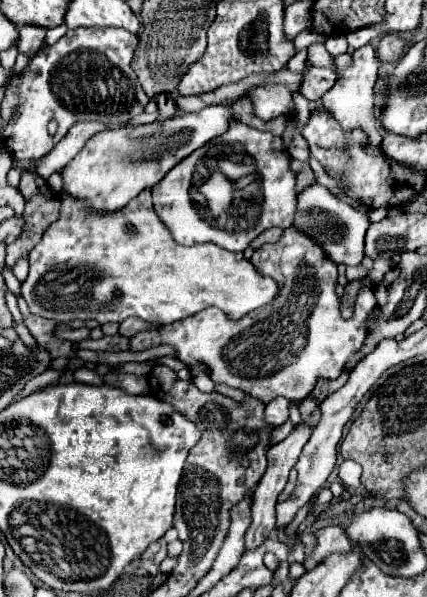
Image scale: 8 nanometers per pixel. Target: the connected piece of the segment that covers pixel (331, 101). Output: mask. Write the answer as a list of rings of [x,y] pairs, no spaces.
[[[367,44],[359,50],[355,50],[351,54],[353,58],[353,64],[349,68],[345,68],[345,72],[339,74],[335,86],[321,98],[325,108],[329,108],[333,112],[333,118],[341,124],[341,128],[345,130],[363,130],[367,140],[365,140],[365,150],[371,154],[371,156],[381,156],[383,154],[383,148],[381,148],[381,140],[383,140],[383,134],[377,132],[377,118],[373,114],[373,108],[375,108],[375,82],[377,82],[377,70],[379,70],[379,60],[375,58],[375,50]]]

